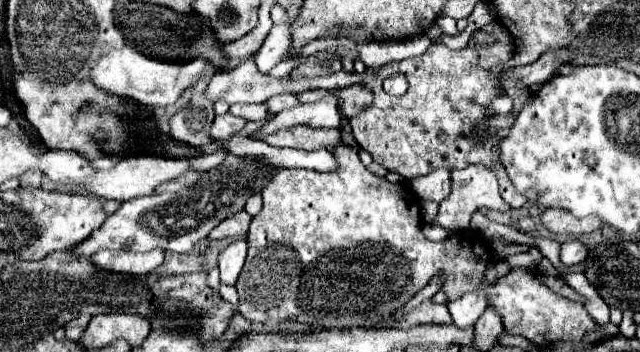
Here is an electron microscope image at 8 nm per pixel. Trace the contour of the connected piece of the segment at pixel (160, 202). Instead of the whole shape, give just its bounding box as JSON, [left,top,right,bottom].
[68,154,278,256]

